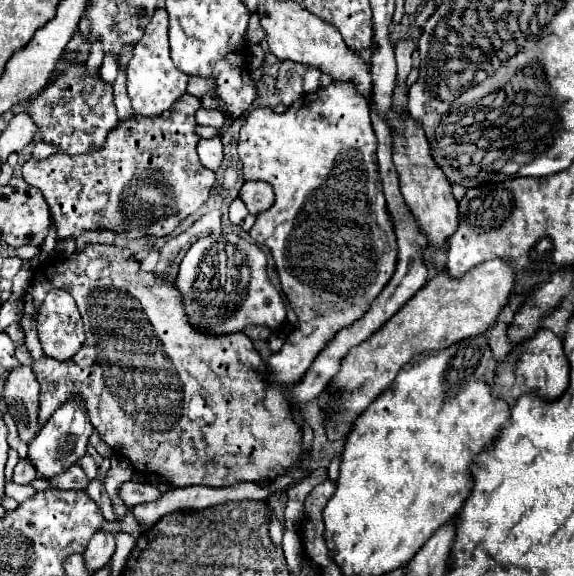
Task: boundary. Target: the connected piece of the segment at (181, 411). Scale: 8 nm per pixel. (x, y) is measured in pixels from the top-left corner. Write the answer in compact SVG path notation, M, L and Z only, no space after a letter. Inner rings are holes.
M88 244L82 252L74 252L68 260L64 262L48 262L44 264L36 276L34 276L34 282L36 284L42 284L38 296L34 298L34 292L30 292L32 298L24 298L24 316L22 316L22 328L26 332L26 348L30 350L32 354L32 368L34 368L34 374L40 382L40 424L46 424L46 420L52 416L52 412L62 406L66 400L70 398L82 398L86 402L86 410L88 410L88 418L94 426L94 430L100 434L100 438L114 450L114 452L120 452L120 456L128 458L134 466L134 470L138 474L148 474L154 472L154 474L160 474L162 478L166 478L172 488L186 488L186 486L210 486L210 488L222 488L222 486L232 486L236 482L260 482L264 478L270 478L274 480L276 476L288 472L296 462L300 460L306 460L308 458L308 448L302 444L302 432L300 432L300 426L296 426L296 420L294 420L294 414L290 412L290 404L282 392L282 388L276 388L268 382L268 366L266 362L260 358L260 354L256 352L252 340L238 332L238 334L228 334L228 336L208 336L208 334L202 334L198 332L196 328L192 328L188 324L188 318L182 310L182 300L180 300L180 292L174 288L174 284L150 274L150 272L144 272L138 268L138 262L130 256L128 250L122 250L118 246L100 246L100 244ZM54 288L62 288L66 292L70 292L76 300L76 306L82 314L82 320L84 320L84 332L86 332L86 340L82 344L82 348L78 350L78 354L74 358L70 358L68 362L56 362L52 358L44 358L44 352L40 352L40 344L38 344L38 334L30 334L30 332L36 332L36 314L38 314L38 306L42 304L42 298L44 298L44 292L50 292ZM194 396L202 396L206 406L210 406L214 410L214 420L212 422L206 422L202 418L190 418L190 402Z

